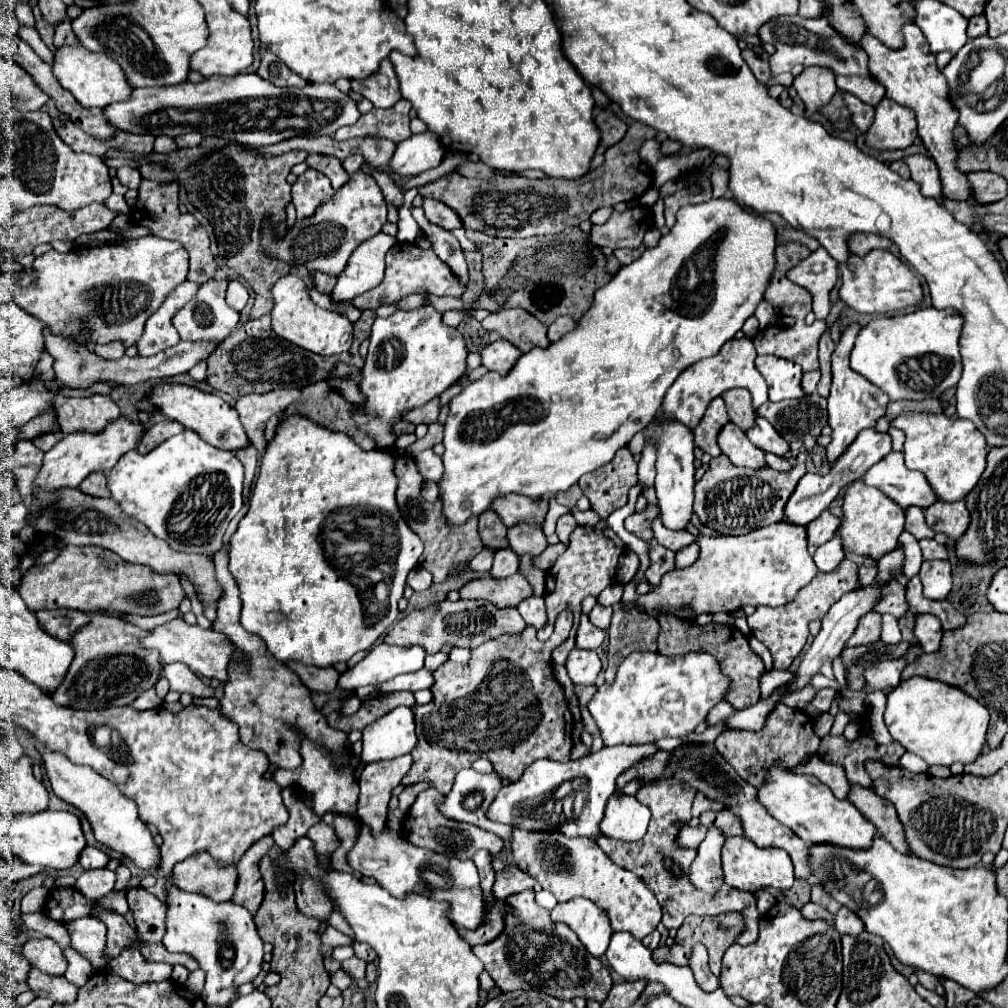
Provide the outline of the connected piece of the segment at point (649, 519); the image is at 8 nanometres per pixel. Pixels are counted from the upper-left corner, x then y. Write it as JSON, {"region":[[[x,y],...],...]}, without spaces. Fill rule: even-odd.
{"region":[[[647,505],[645,511],[641,513],[633,513],[625,519],[625,529],[631,531],[633,535],[637,535],[639,539],[645,539],[645,541],[651,541],[654,539],[653,535],[653,521],[655,517],[659,515],[659,509],[657,505]]]}

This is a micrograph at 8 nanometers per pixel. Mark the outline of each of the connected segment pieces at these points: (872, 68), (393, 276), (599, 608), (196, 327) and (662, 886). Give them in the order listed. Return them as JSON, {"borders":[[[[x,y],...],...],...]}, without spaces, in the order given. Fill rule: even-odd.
{"borders":[[[[907,23],[903,27],[905,33],[905,47],[895,51],[885,47],[879,39],[873,35],[865,35],[861,41],[865,53],[869,55],[869,73],[887,89],[887,97],[897,101],[899,105],[907,105],[917,113],[917,125],[919,125],[919,137],[923,139],[923,145],[927,153],[935,159],[939,173],[941,173],[941,187],[943,187],[943,197],[945,199],[955,199],[955,201],[969,201],[973,203],[973,189],[967,181],[967,175],[957,171],[957,145],[953,139],[953,131],[959,121],[959,111],[951,103],[949,97],[949,85],[947,79],[943,77],[941,69],[937,67],[937,59],[929,49],[929,43],[919,31],[915,23]]],[[[395,243],[387,251],[385,259],[387,259],[387,269],[385,269],[385,279],[381,281],[381,285],[351,301],[353,307],[357,307],[359,311],[365,311],[365,309],[375,311],[377,307],[395,303],[397,299],[401,299],[409,293],[431,293],[431,295],[439,295],[439,297],[443,297],[443,295],[461,297],[465,291],[465,287],[461,287],[457,283],[457,279],[453,279],[453,273],[449,271],[449,267],[445,267],[445,263],[441,263],[431,249],[427,249],[427,251],[419,249],[415,243]]],[[[595,605],[589,613],[589,621],[599,627],[599,629],[607,629],[611,625],[611,615],[613,615],[613,609],[611,607],[603,607],[603,605]]],[[[221,279],[205,281],[197,289],[195,297],[189,303],[185,303],[181,307],[181,311],[177,311],[173,315],[173,327],[179,331],[181,339],[189,339],[189,341],[199,341],[199,339],[223,341],[223,339],[227,339],[235,331],[241,315],[233,307],[229,307],[227,301],[225,301],[227,285],[229,285],[229,281],[221,281]]],[[[659,750],[657,755],[653,755],[653,759],[649,759],[649,763],[639,763],[637,767],[627,769],[616,781],[614,794],[620,795],[620,789],[626,783],[639,777],[639,781],[641,781],[639,799],[643,799],[643,803],[647,803],[647,807],[653,811],[653,817],[651,817],[651,823],[649,823],[645,837],[641,841],[635,841],[633,845],[629,845],[625,841],[613,841],[605,835],[599,835],[597,845],[605,851],[605,855],[613,863],[633,871],[635,875],[641,875],[641,879],[655,893],[657,901],[663,907],[663,925],[667,929],[679,929],[683,919],[691,913],[713,917],[713,915],[721,915],[727,911],[737,911],[743,915],[743,921],[745,921],[745,929],[737,937],[737,943],[739,945],[751,945],[759,935],[759,919],[761,919],[761,913],[757,913],[755,895],[745,893],[745,891],[737,891],[735,887],[729,887],[725,883],[715,893],[703,893],[703,891],[695,889],[693,883],[689,881],[689,867],[697,855],[697,849],[683,849],[677,843],[679,827],[675,827],[675,821],[681,821],[685,825],[691,821],[691,803],[693,803],[695,793],[693,793],[693,787],[687,785],[685,781],[679,781],[677,777],[665,779],[661,775],[669,763],[669,757],[671,757],[669,751]]]]}

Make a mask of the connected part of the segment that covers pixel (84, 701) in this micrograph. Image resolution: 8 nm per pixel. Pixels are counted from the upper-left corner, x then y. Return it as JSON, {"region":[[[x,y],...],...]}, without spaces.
{"region":[[[95,615],[93,621],[73,637],[71,645],[77,655],[61,683],[61,689],[53,691],[51,697],[73,709],[105,709],[133,703],[143,691],[157,683],[163,671],[159,653],[139,645],[145,635],[149,635],[149,631],[143,631],[123,619]]]}

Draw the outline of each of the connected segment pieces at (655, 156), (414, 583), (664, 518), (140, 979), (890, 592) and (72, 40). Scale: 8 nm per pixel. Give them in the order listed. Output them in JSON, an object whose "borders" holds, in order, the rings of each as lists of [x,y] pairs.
{"borders":[[[[657,139],[645,141],[645,147],[641,147],[641,159],[645,159],[645,163],[649,163],[649,165],[655,165],[663,157],[665,155],[661,153],[661,143]]],[[[415,567],[412,569],[407,577],[407,584],[413,587],[413,591],[423,591],[428,589],[433,582],[433,577],[423,567]]],[[[655,419],[649,427],[645,427],[647,439],[657,439],[657,477],[655,477],[655,489],[661,509],[661,523],[667,529],[679,531],[685,529],[693,515],[693,433],[685,429],[683,425],[677,425],[677,421],[659,421]]],[[[123,951],[119,959],[111,959],[107,963],[107,971],[113,975],[121,975],[131,983],[151,983],[151,981],[165,981],[171,977],[171,965],[165,963],[145,963],[141,955],[135,951]]],[[[889,581],[879,597],[879,601],[873,605],[873,611],[877,613],[891,613],[895,617],[903,617],[907,613],[909,605],[905,599],[905,589],[901,583],[897,581]]],[[[69,17],[57,21],[53,27],[55,27],[55,47],[79,45],[79,39],[75,37],[75,33],[73,33],[73,29],[71,29],[71,19],[69,19]]]]}

